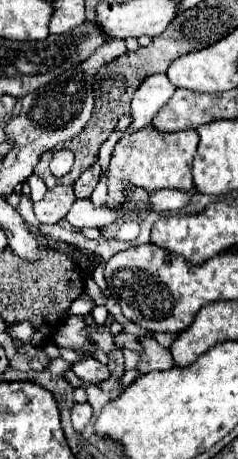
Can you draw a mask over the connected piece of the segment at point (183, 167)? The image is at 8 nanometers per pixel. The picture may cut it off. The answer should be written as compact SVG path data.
M145 127L125 137L115 145L113 159L109 165L109 201L107 205L117 205L121 201L123 183L137 185L149 193L157 189L193 189L191 163L199 145L199 135L195 129L183 129L177 133L161 133L155 127Z

